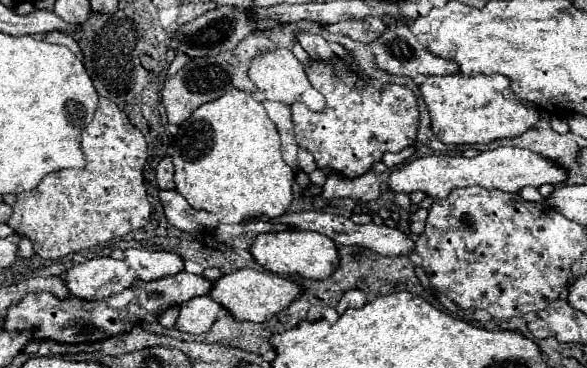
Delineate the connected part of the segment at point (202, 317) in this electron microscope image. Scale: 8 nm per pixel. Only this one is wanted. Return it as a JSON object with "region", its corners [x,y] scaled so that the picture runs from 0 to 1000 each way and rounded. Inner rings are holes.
{"region":[[[361,804],[327,810],[307,832],[307,859],[303,859],[300,886],[310,902],[348,908],[368,875],[368,859],[375,842],[378,842],[378,826],[368,821]]]}

